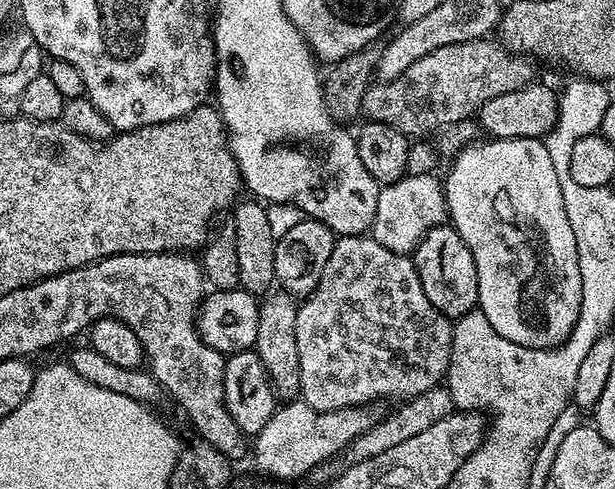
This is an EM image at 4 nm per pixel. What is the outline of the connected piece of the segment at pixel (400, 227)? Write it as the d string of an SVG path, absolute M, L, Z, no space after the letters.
M406 174L378 190L375 219L371 236L387 250L410 254L425 237L427 231L442 225L448 216L444 184L436 174Z

